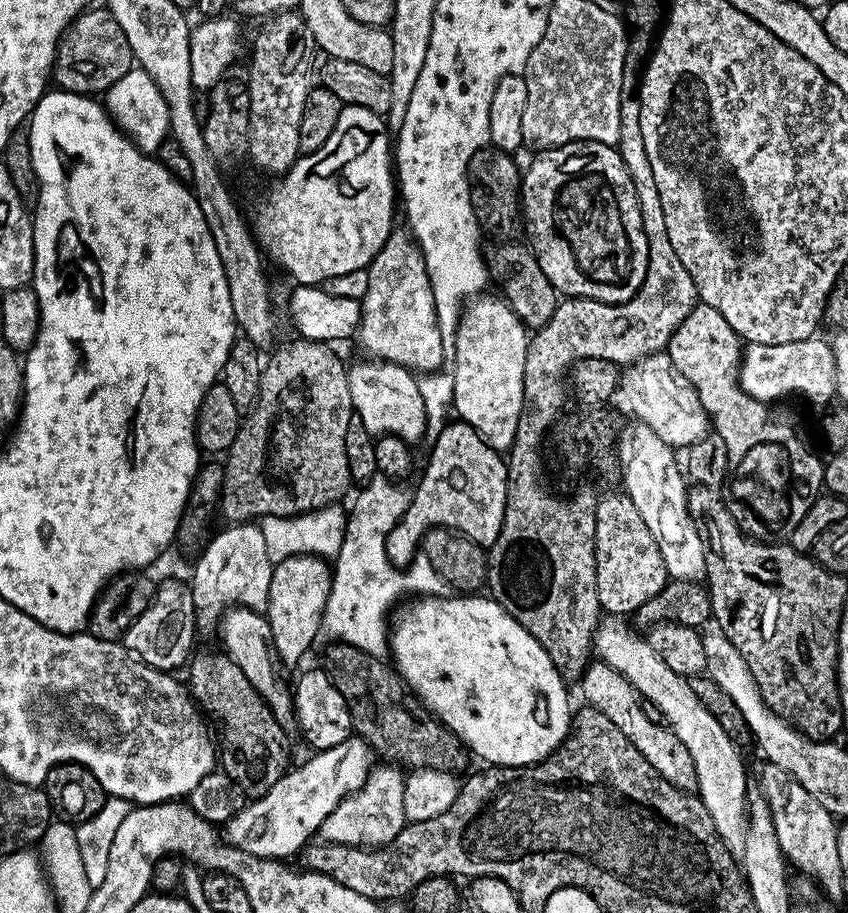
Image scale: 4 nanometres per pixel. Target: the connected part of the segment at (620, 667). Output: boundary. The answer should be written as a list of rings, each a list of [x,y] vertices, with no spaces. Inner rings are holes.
[[[601,619],[594,637],[595,655],[603,663],[621,672],[645,701],[658,706],[664,715],[663,723],[674,734],[678,734],[678,738],[682,738],[686,750],[690,750],[690,758],[694,758],[695,791],[706,806],[724,845],[732,851],[733,856],[740,858],[743,856],[743,847],[746,846],[750,796],[748,772],[740,757],[741,749],[728,737],[726,730],[718,726],[718,718],[710,714],[698,694],[690,690],[688,680],[674,674],[674,670],[670,670],[670,666],[666,666],[666,662],[662,662],[662,658],[654,654],[647,639],[635,627],[628,628],[624,620],[627,619]]]

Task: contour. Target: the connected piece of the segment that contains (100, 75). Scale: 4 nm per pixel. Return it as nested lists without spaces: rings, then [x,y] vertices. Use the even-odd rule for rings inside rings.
[[[92,6],[81,12],[61,36],[60,44],[56,48],[56,61],[52,63],[51,79],[57,89],[65,92],[104,94],[110,86],[114,86],[114,82],[118,82],[118,78],[122,78],[122,74],[126,74],[132,67],[134,67],[132,47],[126,40],[126,34],[122,32],[122,26],[113,18],[107,7]]]

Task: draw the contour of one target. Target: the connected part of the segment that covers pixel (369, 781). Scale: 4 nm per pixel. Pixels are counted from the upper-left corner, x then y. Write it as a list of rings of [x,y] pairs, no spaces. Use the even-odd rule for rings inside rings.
[[[384,766],[388,768],[373,767],[365,780],[365,784],[356,792],[350,793],[344,800],[338,802],[338,806],[330,811],[329,817],[322,822],[318,836],[325,844],[345,844],[351,848],[374,849],[381,848],[383,844],[389,844],[405,826],[404,811],[402,810],[402,790],[404,789],[405,773],[396,766]]]

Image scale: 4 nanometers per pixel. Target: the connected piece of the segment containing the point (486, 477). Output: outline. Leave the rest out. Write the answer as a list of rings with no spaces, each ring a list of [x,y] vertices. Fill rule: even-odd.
[[[461,420],[453,421],[445,423],[435,435],[434,446],[426,468],[416,490],[413,489],[408,508],[404,511],[403,518],[391,528],[390,534],[387,535],[387,558],[396,569],[405,569],[408,566],[419,549],[424,533],[432,528],[449,528],[483,548],[492,547],[497,541],[498,534],[501,533],[508,493],[507,461],[501,453],[494,451],[469,423]]]

